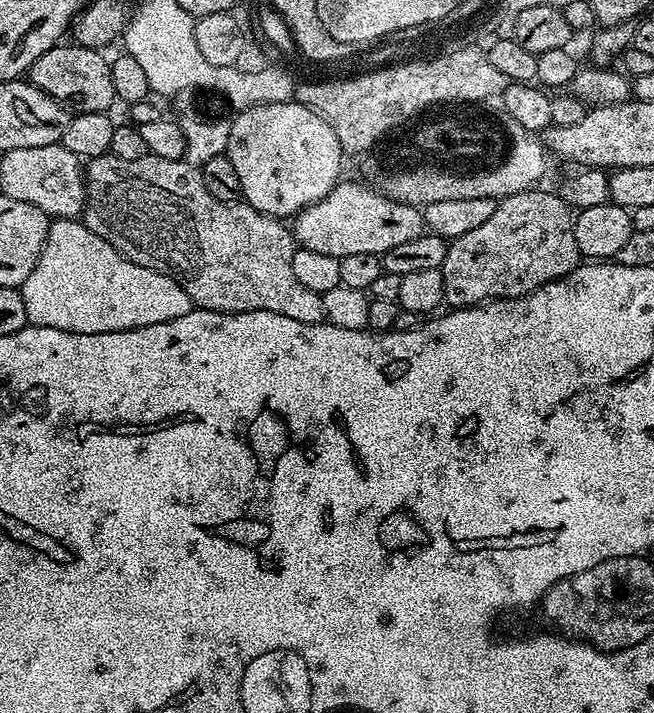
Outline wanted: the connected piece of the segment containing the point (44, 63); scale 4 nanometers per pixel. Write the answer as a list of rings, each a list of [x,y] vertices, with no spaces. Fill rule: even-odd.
[[[75,42],[55,44],[53,48],[46,50],[46,54],[42,54],[42,58],[32,63],[30,82],[73,113],[108,112],[111,104],[117,103],[117,98],[114,78],[110,78],[112,65],[109,57],[106,58],[104,55],[103,51]]]

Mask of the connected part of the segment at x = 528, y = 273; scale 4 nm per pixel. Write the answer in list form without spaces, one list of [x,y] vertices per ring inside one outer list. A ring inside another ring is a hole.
[[[529,190],[504,197],[482,226],[449,243],[444,265],[439,268],[444,279],[444,304],[449,309],[473,308],[490,300],[513,300],[546,286],[559,276],[569,276],[578,267],[582,257],[574,238],[574,209],[565,202],[563,195],[540,191]]]

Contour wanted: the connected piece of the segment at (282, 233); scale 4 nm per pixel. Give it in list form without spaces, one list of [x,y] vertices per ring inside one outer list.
[[[111,154],[96,156],[94,159],[87,161],[86,183],[88,185],[88,198],[82,213],[82,223],[90,230],[94,230],[94,234],[98,234],[106,242],[110,242],[110,246],[117,248],[126,258],[130,258],[150,270],[158,270],[162,274],[172,276],[174,282],[178,282],[178,286],[182,286],[182,290],[186,290],[186,294],[190,294],[196,308],[205,308],[211,312],[266,310],[274,314],[282,314],[286,318],[294,318],[294,322],[302,322],[303,324],[325,323],[323,295],[314,290],[306,290],[306,286],[302,286],[302,282],[298,282],[298,278],[294,278],[292,256],[297,250],[297,245],[294,243],[294,236],[289,225],[287,228],[284,225],[287,223],[281,222],[277,217],[268,216],[265,212],[254,210],[249,204],[243,202],[235,204],[218,202],[218,198],[214,198],[214,194],[210,194],[210,190],[206,190],[203,171],[197,165],[189,164],[185,159],[171,160],[170,158],[158,158],[151,154],[138,158],[134,162],[126,162],[126,158],[118,158]]]

